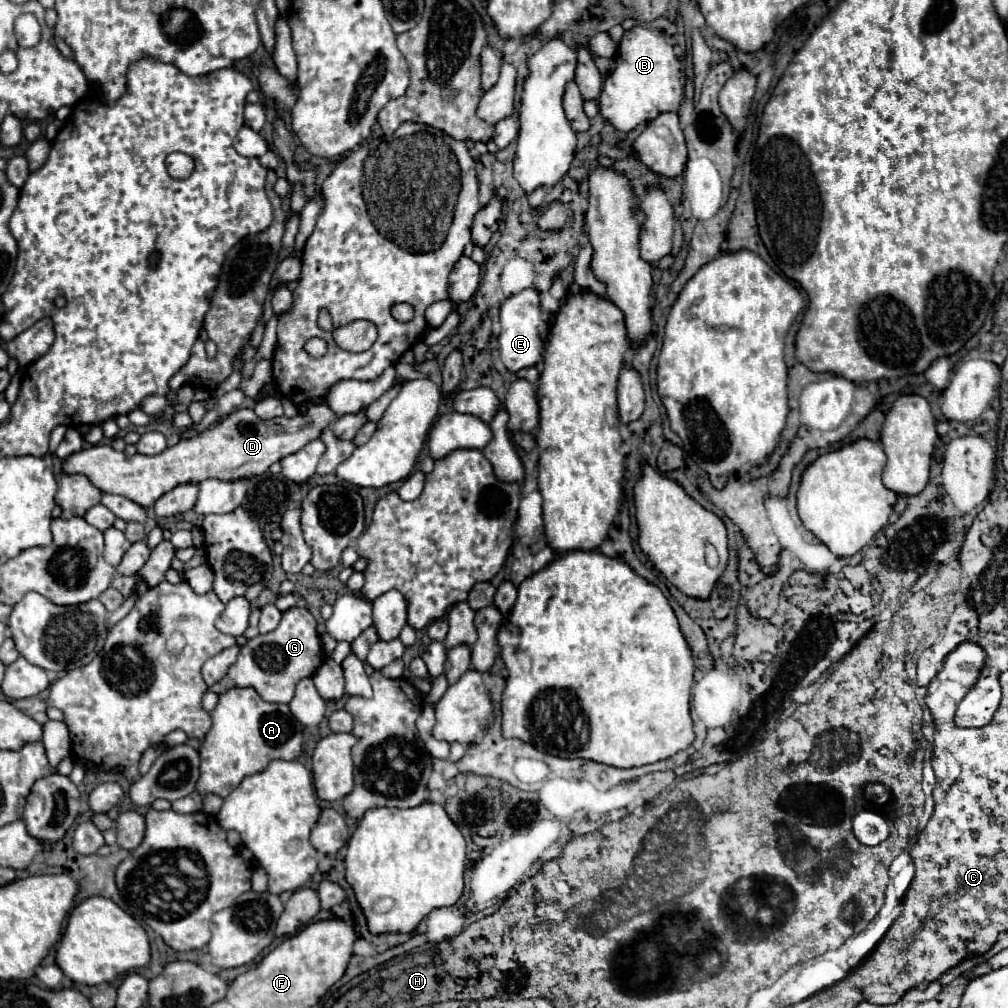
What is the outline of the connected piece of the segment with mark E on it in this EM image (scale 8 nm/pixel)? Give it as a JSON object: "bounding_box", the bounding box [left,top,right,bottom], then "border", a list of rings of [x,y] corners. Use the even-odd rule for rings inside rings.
{"bounding_box":[498,288,546,372],"border":[[[526,288],[506,298],[500,306],[500,322],[502,322],[502,330],[500,330],[498,342],[500,342],[500,358],[504,366],[510,372],[518,372],[520,368],[534,366],[542,356],[542,344],[544,344],[542,336],[546,330],[546,322],[540,318],[538,292],[534,288]]]}

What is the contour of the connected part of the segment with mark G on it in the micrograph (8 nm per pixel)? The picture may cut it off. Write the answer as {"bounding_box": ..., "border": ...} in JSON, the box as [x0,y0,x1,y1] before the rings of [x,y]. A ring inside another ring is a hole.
{"bounding_box":[208,608,324,704],"border":[[[290,608],[282,614],[282,622],[276,630],[250,638],[238,654],[238,660],[228,668],[228,674],[212,684],[208,690],[214,694],[226,692],[232,686],[252,686],[266,702],[288,704],[294,696],[298,680],[312,676],[322,664],[324,652],[320,646],[320,634],[316,630],[316,620],[306,608]]]}

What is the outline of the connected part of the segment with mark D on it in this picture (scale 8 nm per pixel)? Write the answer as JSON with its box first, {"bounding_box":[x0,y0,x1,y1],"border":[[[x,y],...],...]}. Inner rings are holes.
{"bounding_box":[62,398,336,506],"border":[[[324,398],[308,402],[306,412],[292,418],[282,416],[274,420],[262,420],[254,414],[254,410],[240,408],[226,416],[222,422],[216,422],[208,430],[196,434],[194,438],[180,440],[176,446],[166,448],[164,452],[154,456],[126,456],[124,452],[118,452],[108,444],[84,448],[76,454],[70,454],[62,462],[62,474],[84,474],[102,492],[120,494],[140,506],[152,506],[164,492],[184,482],[202,482],[206,478],[236,480],[258,476],[266,472],[270,464],[304,448],[308,442],[312,442],[312,438],[320,438],[320,434],[332,420],[336,420],[336,414]],[[272,422],[282,424],[282,430],[270,430],[268,426]]]}

